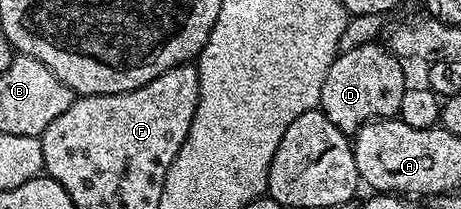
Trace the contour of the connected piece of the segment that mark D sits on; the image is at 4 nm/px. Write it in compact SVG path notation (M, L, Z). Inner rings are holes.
M381 42L355 46L355 50L338 54L331 70L327 70L327 78L323 78L320 111L325 112L327 118L331 118L331 122L335 122L335 126L339 126L339 130L343 130L346 134L357 133L370 120L396 117L399 102L403 102L403 94L407 87L404 67L406 68L406 65Z

